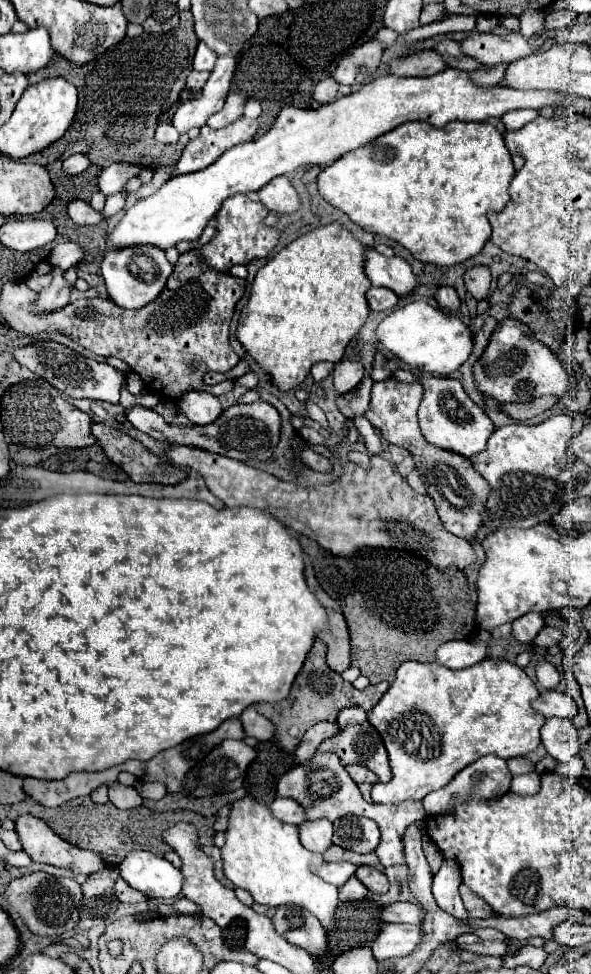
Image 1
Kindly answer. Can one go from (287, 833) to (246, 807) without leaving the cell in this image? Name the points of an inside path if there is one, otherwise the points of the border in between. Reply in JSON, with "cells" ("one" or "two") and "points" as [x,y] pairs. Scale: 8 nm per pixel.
{"cells":"one","points":[[265,829]]}

